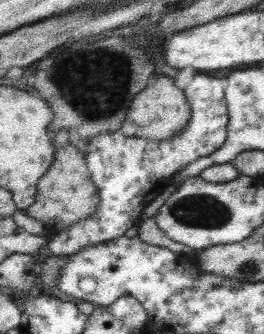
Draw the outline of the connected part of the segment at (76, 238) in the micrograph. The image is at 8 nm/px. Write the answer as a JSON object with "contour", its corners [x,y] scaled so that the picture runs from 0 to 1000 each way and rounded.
{"contour":[[[735,225],[697,272],[720,311],[720,356],[670,407],[640,419],[523,416],[458,398],[371,401],[330,428],[326,500],[367,554],[379,599],[371,626],[330,656],[216,695],[178,722],[170,754],[201,766],[277,763],[314,743],[466,710],[489,680],[515,680],[538,626],[644,554],[652,533],[693,500],[807,461],[856,419],[867,335],[845,302],[845,231]]]}

